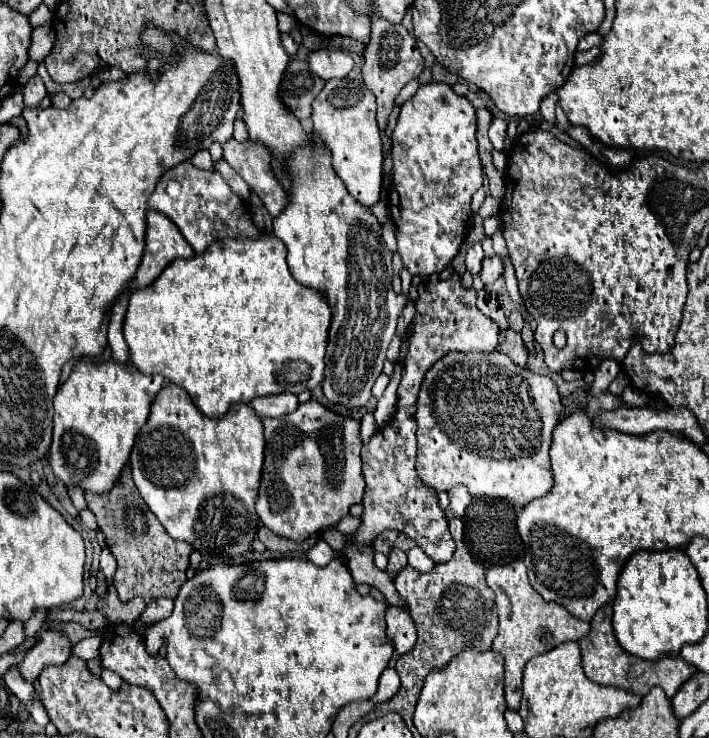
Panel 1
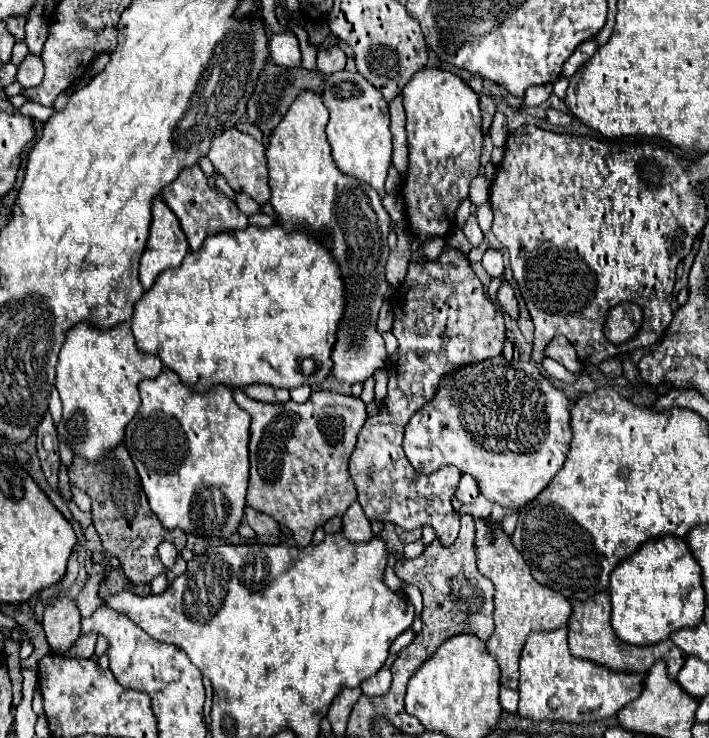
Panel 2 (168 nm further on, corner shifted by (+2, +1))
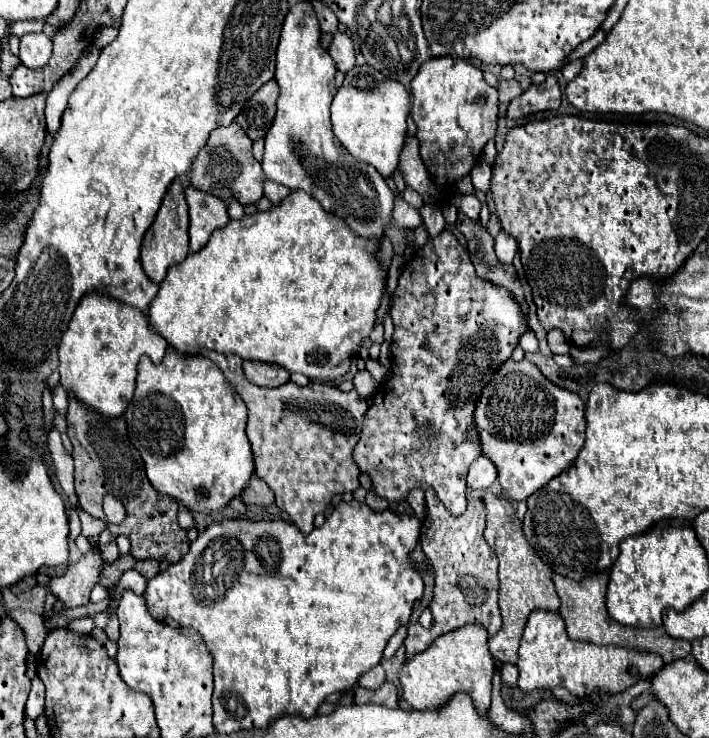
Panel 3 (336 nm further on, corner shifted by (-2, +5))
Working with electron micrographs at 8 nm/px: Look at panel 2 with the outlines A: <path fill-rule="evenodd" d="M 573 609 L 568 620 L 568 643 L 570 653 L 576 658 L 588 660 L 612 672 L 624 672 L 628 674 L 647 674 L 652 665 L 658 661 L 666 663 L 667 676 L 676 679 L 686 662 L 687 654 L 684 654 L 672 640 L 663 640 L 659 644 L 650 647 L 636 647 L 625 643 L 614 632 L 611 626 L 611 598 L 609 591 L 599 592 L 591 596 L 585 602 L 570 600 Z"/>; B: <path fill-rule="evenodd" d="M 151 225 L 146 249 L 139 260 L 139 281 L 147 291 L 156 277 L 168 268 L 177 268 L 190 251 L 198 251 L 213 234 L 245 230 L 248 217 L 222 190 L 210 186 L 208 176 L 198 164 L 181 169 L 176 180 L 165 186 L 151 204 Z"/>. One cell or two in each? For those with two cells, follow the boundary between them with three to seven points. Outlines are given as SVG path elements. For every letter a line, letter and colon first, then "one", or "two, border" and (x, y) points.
A: one
B: two, border (161, 195), (162, 202), (178, 220), (190, 250)

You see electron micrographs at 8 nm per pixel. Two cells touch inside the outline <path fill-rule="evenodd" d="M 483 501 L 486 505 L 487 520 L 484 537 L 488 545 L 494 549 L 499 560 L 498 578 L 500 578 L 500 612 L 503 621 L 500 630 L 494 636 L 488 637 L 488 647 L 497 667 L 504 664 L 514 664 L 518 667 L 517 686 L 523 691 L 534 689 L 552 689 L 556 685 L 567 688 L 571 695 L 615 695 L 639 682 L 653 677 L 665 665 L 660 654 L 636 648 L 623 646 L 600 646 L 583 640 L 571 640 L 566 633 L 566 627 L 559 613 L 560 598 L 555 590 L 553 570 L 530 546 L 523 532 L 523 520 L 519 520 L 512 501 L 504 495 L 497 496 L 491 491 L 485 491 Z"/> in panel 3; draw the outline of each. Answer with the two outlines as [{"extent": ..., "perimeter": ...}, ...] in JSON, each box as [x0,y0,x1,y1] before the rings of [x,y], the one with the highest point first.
[{"extent":[483,491,560,667],"perimeter":[[[485,491],[483,501],[486,505],[487,520],[484,537],[494,549],[499,560],[498,578],[500,578],[500,612],[503,621],[500,630],[488,637],[488,647],[497,667],[504,664],[516,664],[518,650],[529,614],[534,609],[543,608],[559,611],[560,598],[555,590],[553,570],[530,546],[523,532],[523,520],[519,520],[512,501],[504,495],[497,496]]]},{"extent":[517,608,665,695],"perimeter":[[[543,608],[529,614],[520,639],[517,686],[523,691],[552,689],[556,685],[567,688],[571,695],[615,695],[639,682],[653,677],[665,665],[660,654],[623,646],[600,646],[583,640],[571,640],[559,611]]]}]

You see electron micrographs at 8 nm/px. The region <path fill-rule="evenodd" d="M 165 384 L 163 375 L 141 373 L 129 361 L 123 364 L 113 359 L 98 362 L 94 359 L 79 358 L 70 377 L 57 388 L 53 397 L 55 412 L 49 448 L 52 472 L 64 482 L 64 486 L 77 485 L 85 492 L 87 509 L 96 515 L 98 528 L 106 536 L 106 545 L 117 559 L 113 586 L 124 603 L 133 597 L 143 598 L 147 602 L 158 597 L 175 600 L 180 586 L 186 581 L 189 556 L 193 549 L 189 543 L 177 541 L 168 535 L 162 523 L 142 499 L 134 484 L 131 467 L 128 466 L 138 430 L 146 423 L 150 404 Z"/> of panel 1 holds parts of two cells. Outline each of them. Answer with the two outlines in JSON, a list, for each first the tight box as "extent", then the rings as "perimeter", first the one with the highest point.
[{"extent":[49,358,166,494],"perimeter":[[[79,358],[79,361],[74,365],[74,369],[72,369],[72,373],[70,373],[70,377],[68,377],[65,383],[62,383],[59,388],[57,388],[55,397],[53,397],[55,412],[53,415],[53,434],[49,448],[49,460],[52,472],[58,477],[58,479],[60,479],[60,481],[64,482],[64,486],[77,485],[79,488],[82,488],[83,492],[98,494],[109,493],[110,490],[113,489],[116,480],[120,478],[120,472],[129,464],[130,452],[133,449],[138,430],[143,427],[150,414],[150,404],[152,404],[153,398],[165,384],[166,380],[163,375],[146,375],[141,373],[141,371],[129,361],[123,364],[122,362],[113,359],[98,362],[94,359]]]},{"extent":[85,467,193,603],"perimeter":[[[131,467],[122,469],[120,478],[109,493],[85,492],[85,500],[87,509],[96,515],[98,528],[106,536],[108,549],[117,559],[113,586],[122,602],[127,603],[133,597],[143,598],[147,602],[158,597],[175,600],[180,586],[186,581],[193,548],[189,543],[177,541],[168,535],[138,492]]]}]

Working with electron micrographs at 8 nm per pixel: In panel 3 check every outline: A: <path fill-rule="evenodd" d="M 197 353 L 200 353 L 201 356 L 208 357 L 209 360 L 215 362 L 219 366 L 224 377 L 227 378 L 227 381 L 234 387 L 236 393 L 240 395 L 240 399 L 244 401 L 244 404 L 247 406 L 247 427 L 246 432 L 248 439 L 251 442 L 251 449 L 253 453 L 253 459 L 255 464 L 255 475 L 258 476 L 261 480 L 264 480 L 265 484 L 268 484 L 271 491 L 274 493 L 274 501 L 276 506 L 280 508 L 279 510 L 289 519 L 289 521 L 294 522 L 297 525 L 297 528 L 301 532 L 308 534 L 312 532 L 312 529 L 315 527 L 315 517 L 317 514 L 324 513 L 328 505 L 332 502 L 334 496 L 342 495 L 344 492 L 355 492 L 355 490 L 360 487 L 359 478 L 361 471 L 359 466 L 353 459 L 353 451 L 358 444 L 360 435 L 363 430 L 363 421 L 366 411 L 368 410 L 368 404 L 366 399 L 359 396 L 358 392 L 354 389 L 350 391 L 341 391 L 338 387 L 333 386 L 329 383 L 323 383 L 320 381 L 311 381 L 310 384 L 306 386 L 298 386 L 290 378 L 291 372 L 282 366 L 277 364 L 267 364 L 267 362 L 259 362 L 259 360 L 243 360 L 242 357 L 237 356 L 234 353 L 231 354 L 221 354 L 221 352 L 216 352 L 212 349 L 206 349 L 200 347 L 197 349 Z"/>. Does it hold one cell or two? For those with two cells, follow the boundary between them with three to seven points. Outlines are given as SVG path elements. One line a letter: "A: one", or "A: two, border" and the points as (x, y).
A: two, border (243, 360), (242, 369), (245, 376), (257, 385), (276, 387), (290, 380)

